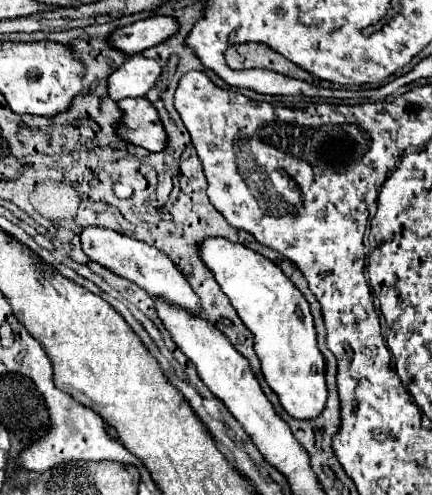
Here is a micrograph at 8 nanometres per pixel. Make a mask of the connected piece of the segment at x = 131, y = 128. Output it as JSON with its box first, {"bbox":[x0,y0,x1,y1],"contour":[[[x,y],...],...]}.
{"bbox":[117,98,165,152],"contour":[[[125,98],[119,102],[119,108],[123,110],[123,118],[117,126],[117,134],[123,140],[143,146],[149,152],[165,150],[165,128],[157,116],[157,110],[147,98]]]}

